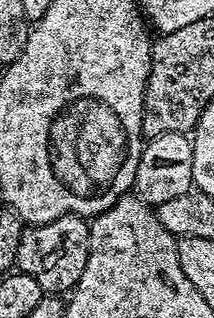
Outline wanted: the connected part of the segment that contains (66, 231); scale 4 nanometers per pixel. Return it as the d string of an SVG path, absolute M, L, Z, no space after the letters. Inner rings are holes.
M70 215L55 219L51 223L26 228L19 243L16 268L22 273L31 275L31 279L39 283L42 294L68 294L77 288L83 275L83 267L87 267L89 227L90 222L86 218Z

